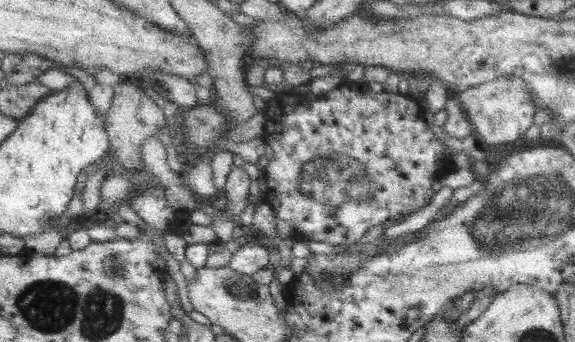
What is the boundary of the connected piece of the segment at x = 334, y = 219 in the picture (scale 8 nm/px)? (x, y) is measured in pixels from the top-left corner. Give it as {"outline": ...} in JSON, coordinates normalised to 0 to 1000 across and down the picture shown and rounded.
{"outline":[[[642,266],[638,281],[645,287],[631,287],[631,298],[645,316],[652,310],[652,287],[659,287],[659,339],[544,339],[544,295],[534,292],[523,275],[511,269],[483,272],[478,284],[463,301],[459,316],[461,354],[457,360],[457,409],[475,439],[475,462],[463,485],[459,512],[466,556],[457,573],[457,591],[468,594],[480,632],[504,649],[518,678],[530,690],[530,699],[541,699],[555,708],[576,708],[579,716],[610,719],[617,708],[624,708],[638,670],[656,655],[670,655],[673,643],[690,643],[694,632],[718,626],[725,614],[732,614],[737,602],[753,585],[753,532],[763,526],[770,503],[784,494],[783,462],[774,459],[774,421],[753,392],[741,354],[737,322],[729,298],[715,287],[710,275]]]}

